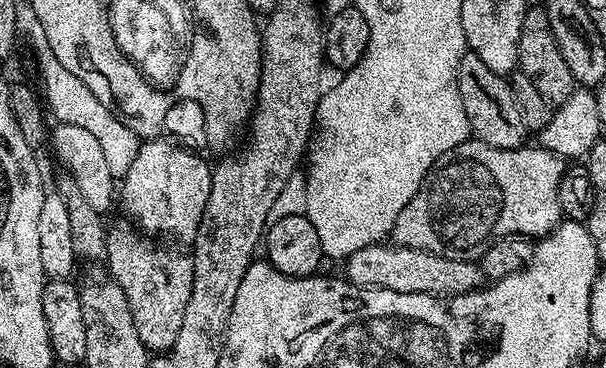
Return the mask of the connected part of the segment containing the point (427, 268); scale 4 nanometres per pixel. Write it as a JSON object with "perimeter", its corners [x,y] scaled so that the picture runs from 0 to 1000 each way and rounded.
{"perimeter":[[[642,658],[614,663],[599,679],[586,679],[568,709],[568,747],[576,769],[596,783],[637,783],[658,799],[705,799],[739,810],[762,804],[767,793],[785,793],[802,769],[792,715],[772,707],[739,707],[698,679],[663,674]]]}

